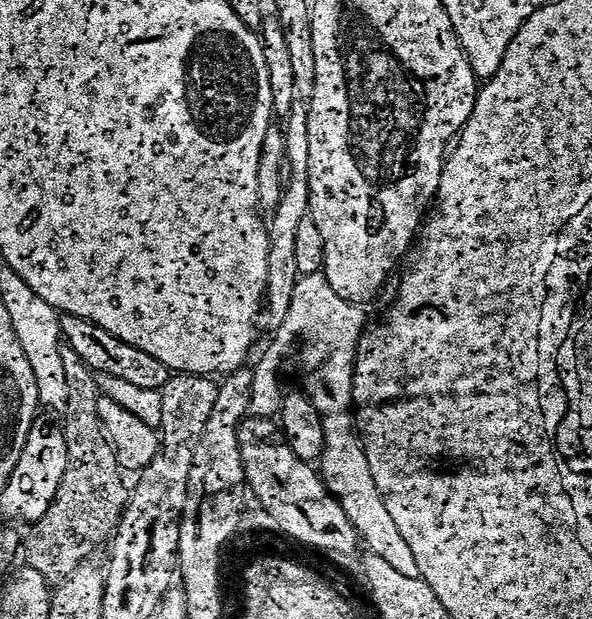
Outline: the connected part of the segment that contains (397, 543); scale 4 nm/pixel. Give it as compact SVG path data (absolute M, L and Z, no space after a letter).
M364 446L329 447L319 462L319 474L325 481L325 487L341 503L347 517L357 528L358 536L369 546L372 554L383 557L391 569L399 569L406 579L416 579L419 567L415 565L415 553L411 553L411 545L403 541L403 533L395 529L395 521L391 521L391 513L387 513L387 505L371 471L369 459L365 456Z

